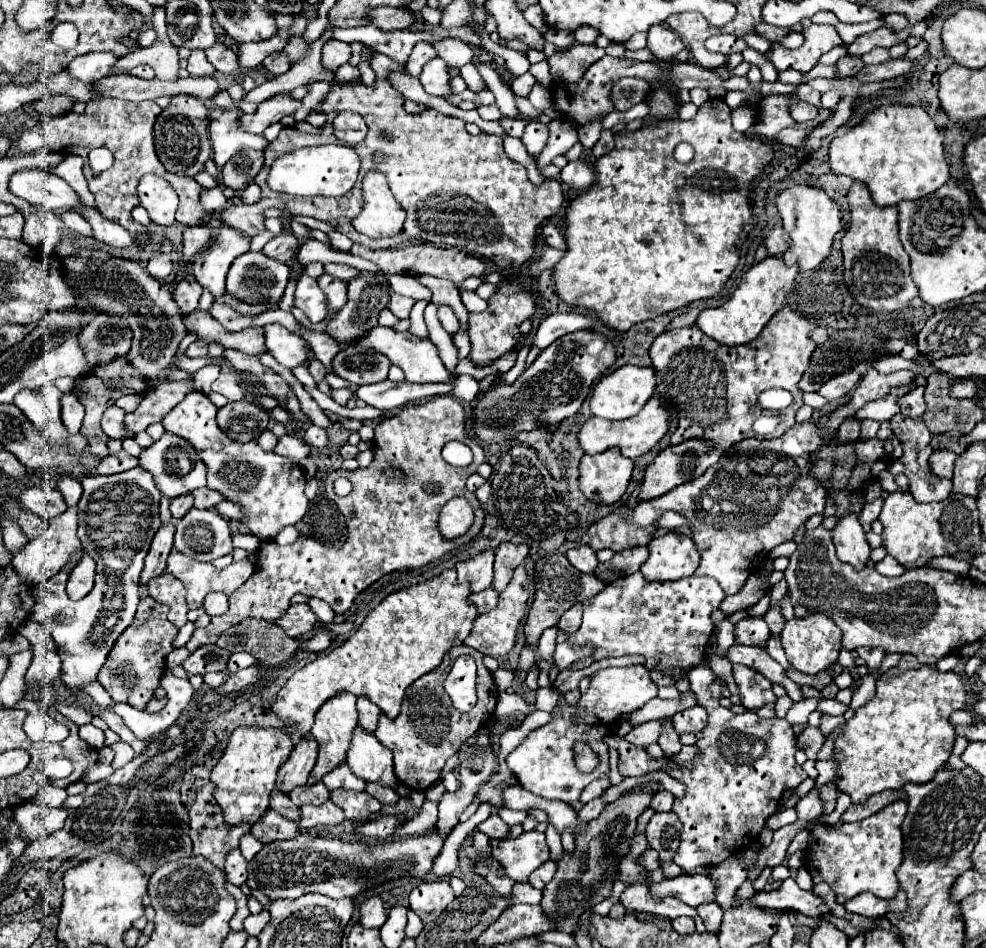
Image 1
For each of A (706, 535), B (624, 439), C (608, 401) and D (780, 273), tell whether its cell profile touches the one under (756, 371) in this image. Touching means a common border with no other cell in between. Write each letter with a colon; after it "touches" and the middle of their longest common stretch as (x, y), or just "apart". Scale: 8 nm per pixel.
A: touches (782, 433)
B: touches (662, 401)
C: touches (655, 378)
D: touches (741, 344)

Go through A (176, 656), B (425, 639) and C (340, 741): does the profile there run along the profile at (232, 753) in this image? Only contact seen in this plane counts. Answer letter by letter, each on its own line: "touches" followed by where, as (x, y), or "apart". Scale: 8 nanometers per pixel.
A: apart
B: touches (288, 732)
C: apart

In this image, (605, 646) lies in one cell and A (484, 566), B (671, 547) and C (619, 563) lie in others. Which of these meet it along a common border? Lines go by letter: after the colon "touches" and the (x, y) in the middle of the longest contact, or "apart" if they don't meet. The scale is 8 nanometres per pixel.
A: apart
B: touches (662, 581)
C: touches (623, 576)

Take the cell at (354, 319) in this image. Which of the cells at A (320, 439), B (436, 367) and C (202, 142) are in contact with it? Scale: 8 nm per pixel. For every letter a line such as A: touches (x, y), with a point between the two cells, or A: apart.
A: apart
B: touches (364, 333)
C: apart

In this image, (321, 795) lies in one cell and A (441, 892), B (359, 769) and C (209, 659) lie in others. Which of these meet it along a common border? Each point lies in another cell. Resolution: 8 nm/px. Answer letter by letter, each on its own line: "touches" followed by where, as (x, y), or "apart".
A: apart
B: apart
C: apart

